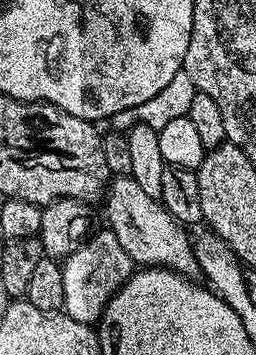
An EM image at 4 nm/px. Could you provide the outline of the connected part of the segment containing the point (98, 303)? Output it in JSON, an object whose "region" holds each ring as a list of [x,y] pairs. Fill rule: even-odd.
{"region":[[[104,227],[102,231],[93,232],[74,255],[63,258],[60,267],[60,286],[64,300],[63,312],[78,323],[95,326],[104,315],[108,301],[127,283],[134,272],[134,263],[126,251],[122,251],[122,243],[112,234],[112,230]]]}

